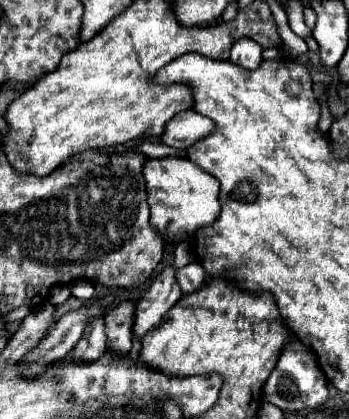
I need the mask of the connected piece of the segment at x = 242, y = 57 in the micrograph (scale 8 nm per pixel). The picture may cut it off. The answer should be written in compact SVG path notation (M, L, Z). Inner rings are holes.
M241 38L231 48L231 62L241 68L247 68L247 70L257 70L257 66L261 66L261 62L263 62L261 52L263 52L263 48L255 40Z

